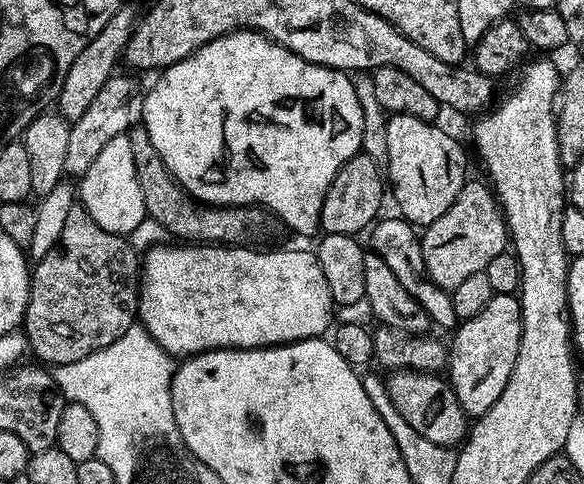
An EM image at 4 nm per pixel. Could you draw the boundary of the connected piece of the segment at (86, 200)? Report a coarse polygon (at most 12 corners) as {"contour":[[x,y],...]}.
{"contour":[[113,139],[81,174],[77,197],[105,231],[147,217],[133,147]]}

